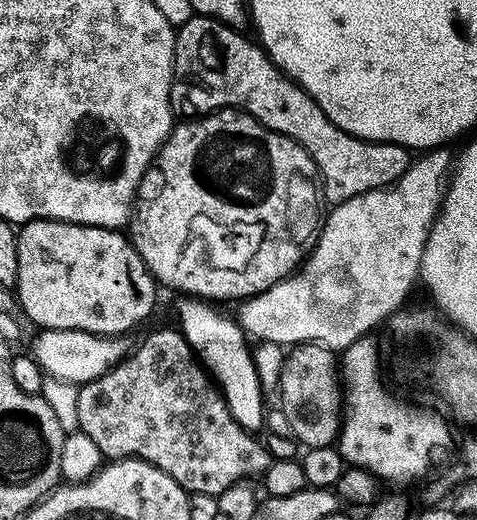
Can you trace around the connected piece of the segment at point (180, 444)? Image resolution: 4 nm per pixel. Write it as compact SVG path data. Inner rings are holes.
M172 327L172 329L159 329L149 334L136 349L134 346L128 352L127 356L119 364L114 365L109 372L102 373L97 379L86 381L84 385L78 386L77 419L79 420L77 426L78 432L89 435L89 439L93 439L93 443L97 443L97 447L103 453L104 458L147 461L153 467L165 471L165 475L169 475L169 479L173 479L181 488L186 489L188 494L204 493L205 495L218 497L226 489L236 485L238 481L258 478L267 470L269 464L269 454L264 442L260 438L258 441L255 438L258 436L252 435L248 430L241 428L237 423L237 419L233 419L233 415L227 406L227 401L224 399L222 393L220 393L218 385L209 376L207 370L203 368L199 358L192 351L191 345L183 338L182 332L175 327Z

